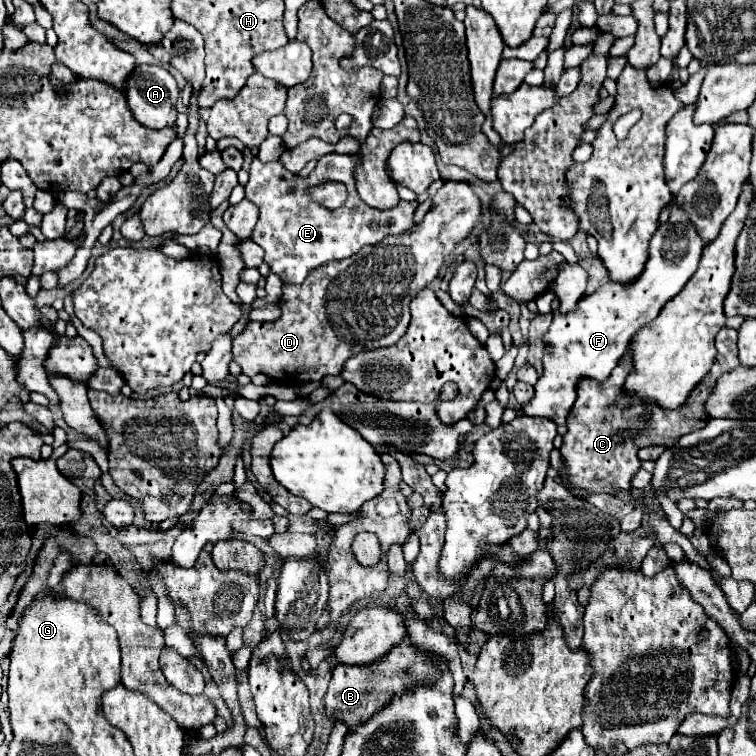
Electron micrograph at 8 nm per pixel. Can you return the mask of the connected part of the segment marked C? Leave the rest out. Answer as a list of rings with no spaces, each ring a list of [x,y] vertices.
[[[722,328],[718,332],[718,356],[710,374],[706,374],[704,380],[692,390],[686,404],[676,410],[662,410],[654,404],[640,404],[636,398],[632,400],[630,396],[626,396],[622,386],[614,386],[610,382],[600,384],[588,378],[582,380],[578,384],[576,404],[568,416],[568,432],[564,434],[564,444],[560,448],[560,456],[566,464],[566,476],[562,476],[562,482],[570,488],[570,492],[578,498],[586,498],[586,492],[614,494],[618,490],[630,490],[630,480],[640,470],[640,448],[650,444],[666,444],[668,448],[672,448],[680,440],[680,436],[704,428],[708,420],[704,402],[714,390],[716,380],[740,364],[736,354],[736,338],[738,332],[732,328]]]

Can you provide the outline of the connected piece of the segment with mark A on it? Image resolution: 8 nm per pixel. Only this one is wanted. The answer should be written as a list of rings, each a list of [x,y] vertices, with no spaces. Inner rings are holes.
[[[140,64],[134,68],[134,72],[130,74],[128,84],[126,84],[126,100],[128,100],[128,106],[134,114],[134,118],[142,126],[152,128],[152,130],[162,130],[162,128],[174,126],[176,116],[178,116],[178,112],[176,112],[178,96],[180,96],[180,92],[178,92],[174,76],[162,66]]]

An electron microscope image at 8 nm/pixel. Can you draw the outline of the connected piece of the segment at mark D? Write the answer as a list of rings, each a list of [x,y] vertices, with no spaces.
[[[446,182],[446,184],[434,194],[432,206],[430,206],[430,210],[426,212],[424,220],[422,220],[418,226],[410,228],[410,232],[404,232],[404,234],[400,234],[400,236],[386,236],[386,240],[382,240],[382,242],[378,242],[378,244],[374,244],[374,246],[362,248],[362,252],[354,254],[352,258],[346,258],[346,260],[340,260],[340,262],[330,262],[328,266],[318,266],[318,268],[314,268],[314,270],[306,276],[306,280],[304,280],[302,284],[282,284],[282,296],[280,296],[280,310],[282,310],[282,316],[280,316],[276,322],[248,322],[246,328],[244,328],[238,336],[234,336],[234,348],[232,348],[234,360],[240,364],[240,368],[242,368],[242,372],[244,372],[246,376],[254,376],[254,374],[262,372],[262,374],[266,374],[268,378],[284,380],[286,384],[304,384],[304,382],[322,382],[324,376],[340,376],[342,366],[344,366],[344,362],[346,362],[350,356],[356,356],[356,354],[366,352],[366,350],[376,350],[376,348],[382,348],[382,346],[392,346],[392,344],[396,344],[396,342],[404,336],[404,332],[406,332],[406,328],[408,328],[408,322],[410,322],[410,308],[408,308],[410,300],[418,294],[418,290],[426,288],[426,286],[438,276],[438,270],[440,270],[440,266],[442,266],[442,260],[454,250],[454,246],[456,246],[460,240],[464,240],[464,238],[470,234],[470,230],[474,228],[474,224],[478,222],[478,218],[480,218],[480,200],[476,198],[476,194],[474,194],[474,190],[470,188],[470,184],[466,184],[466,182]]]

